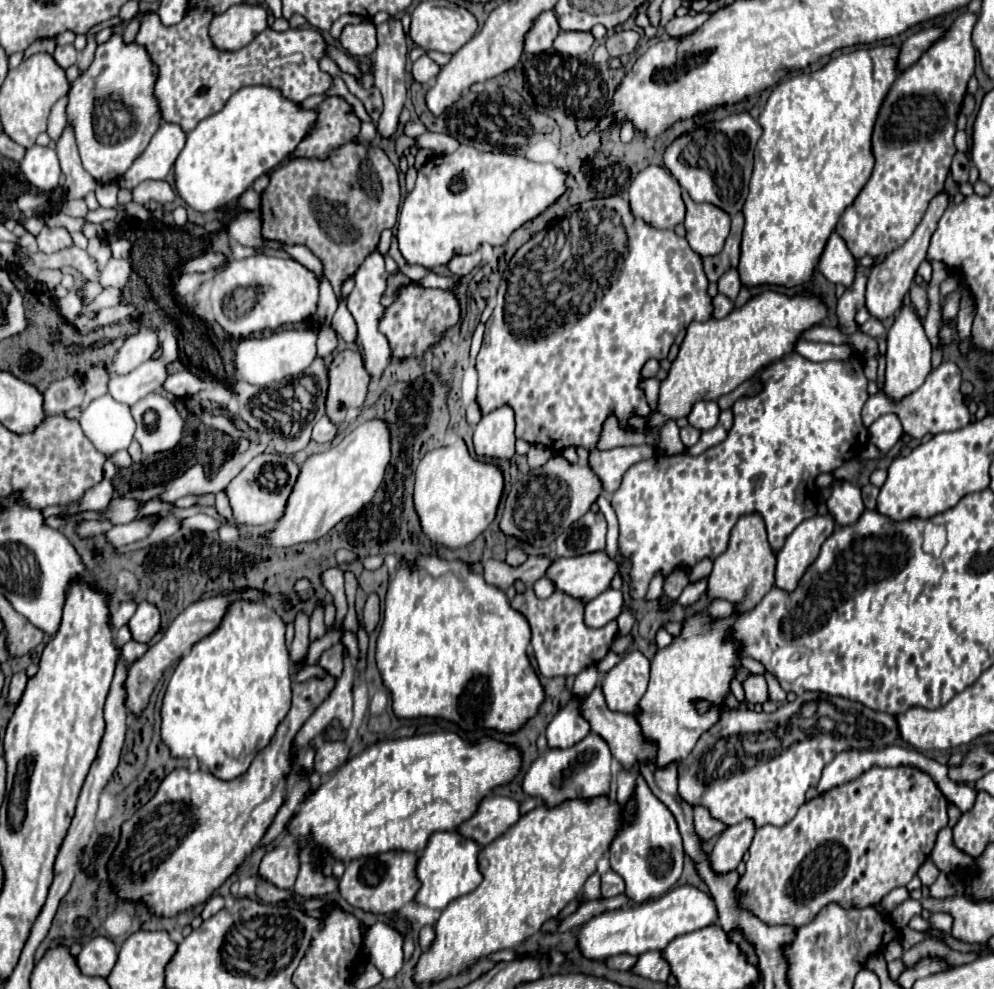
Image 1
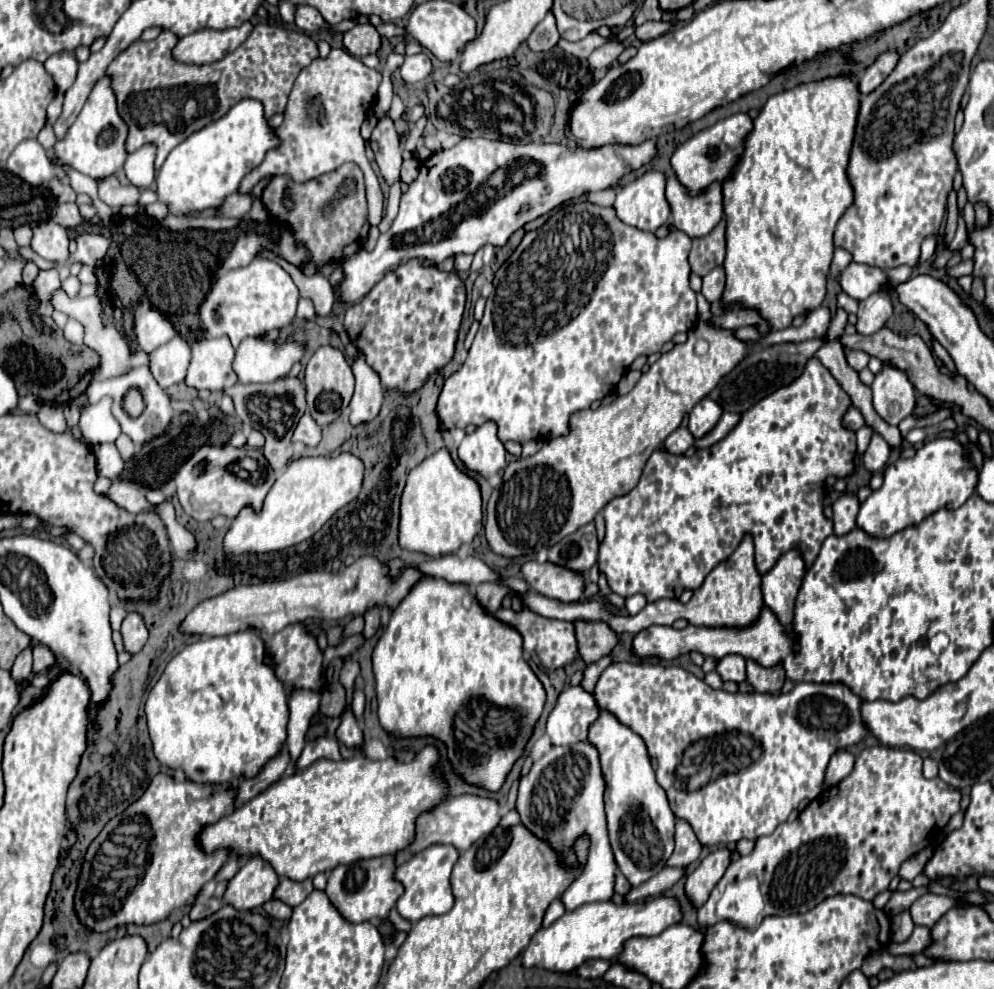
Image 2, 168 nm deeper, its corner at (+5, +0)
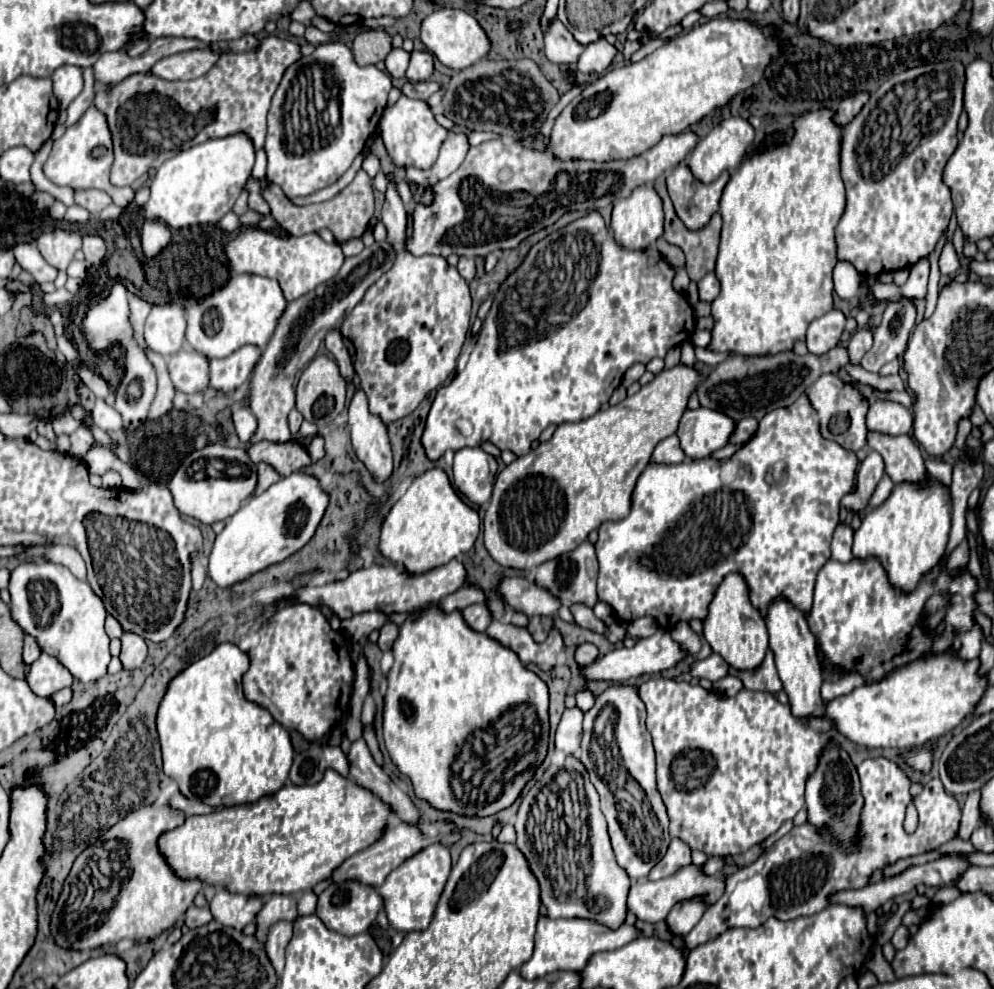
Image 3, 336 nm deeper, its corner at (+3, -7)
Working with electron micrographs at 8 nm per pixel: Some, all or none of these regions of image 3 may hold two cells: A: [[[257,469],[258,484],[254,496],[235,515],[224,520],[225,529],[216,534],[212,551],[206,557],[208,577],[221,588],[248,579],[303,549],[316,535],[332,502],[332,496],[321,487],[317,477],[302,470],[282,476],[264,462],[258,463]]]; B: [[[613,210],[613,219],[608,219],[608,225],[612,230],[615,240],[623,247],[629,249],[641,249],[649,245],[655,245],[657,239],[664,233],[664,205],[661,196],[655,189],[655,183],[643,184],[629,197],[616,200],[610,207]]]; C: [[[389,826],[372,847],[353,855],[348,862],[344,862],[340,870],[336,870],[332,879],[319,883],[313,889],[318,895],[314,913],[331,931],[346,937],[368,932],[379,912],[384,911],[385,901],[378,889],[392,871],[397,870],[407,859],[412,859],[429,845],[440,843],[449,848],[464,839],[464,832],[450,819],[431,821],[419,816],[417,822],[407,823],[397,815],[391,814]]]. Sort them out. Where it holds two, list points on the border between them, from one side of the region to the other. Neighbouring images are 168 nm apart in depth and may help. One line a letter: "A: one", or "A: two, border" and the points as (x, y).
A: two, border (282, 476), (265, 490), (254, 495)
B: one
C: two, border (377, 889), (357, 878), (348, 878), (340, 882), (332, 881), (318, 896)

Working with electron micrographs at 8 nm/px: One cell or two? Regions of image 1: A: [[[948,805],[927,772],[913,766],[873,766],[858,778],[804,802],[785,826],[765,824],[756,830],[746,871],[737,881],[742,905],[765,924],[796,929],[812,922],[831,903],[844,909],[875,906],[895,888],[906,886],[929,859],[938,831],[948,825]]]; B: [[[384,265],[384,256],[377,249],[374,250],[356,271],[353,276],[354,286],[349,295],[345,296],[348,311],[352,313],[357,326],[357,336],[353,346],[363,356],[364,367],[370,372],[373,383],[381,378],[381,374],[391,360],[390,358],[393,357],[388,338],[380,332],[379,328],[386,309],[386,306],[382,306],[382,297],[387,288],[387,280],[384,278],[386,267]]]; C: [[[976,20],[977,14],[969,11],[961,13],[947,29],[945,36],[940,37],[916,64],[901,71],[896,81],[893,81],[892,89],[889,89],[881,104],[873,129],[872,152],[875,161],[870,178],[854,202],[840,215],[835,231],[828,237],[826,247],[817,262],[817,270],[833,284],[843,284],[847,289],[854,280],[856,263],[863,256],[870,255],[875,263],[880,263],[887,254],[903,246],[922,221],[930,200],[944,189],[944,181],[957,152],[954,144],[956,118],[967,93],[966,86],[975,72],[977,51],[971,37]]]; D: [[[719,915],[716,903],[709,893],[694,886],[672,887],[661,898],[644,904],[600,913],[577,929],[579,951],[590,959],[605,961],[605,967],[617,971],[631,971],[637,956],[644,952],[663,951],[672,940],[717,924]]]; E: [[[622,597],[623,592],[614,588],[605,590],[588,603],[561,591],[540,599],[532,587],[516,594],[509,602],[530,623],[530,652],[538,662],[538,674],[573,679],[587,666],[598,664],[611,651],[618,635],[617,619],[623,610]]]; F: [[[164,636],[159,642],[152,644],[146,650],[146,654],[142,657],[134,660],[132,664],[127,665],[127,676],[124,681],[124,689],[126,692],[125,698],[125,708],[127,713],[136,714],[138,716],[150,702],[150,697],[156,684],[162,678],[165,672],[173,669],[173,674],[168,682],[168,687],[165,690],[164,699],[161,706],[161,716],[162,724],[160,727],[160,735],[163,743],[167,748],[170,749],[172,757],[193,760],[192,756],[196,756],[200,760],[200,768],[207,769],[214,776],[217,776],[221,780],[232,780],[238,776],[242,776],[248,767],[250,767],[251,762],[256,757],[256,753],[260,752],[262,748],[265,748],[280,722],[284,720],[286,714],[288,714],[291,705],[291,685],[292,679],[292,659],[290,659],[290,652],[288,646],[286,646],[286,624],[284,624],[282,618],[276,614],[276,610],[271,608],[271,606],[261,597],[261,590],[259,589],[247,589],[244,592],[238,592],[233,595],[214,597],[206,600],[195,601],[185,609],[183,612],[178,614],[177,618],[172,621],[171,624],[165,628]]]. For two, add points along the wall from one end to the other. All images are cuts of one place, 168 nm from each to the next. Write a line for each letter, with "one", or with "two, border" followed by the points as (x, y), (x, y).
A: one
B: one
C: two, border (834, 231), (844, 241), (849, 252), (857, 260)
D: two, border (636, 957), (632, 954), (616, 954), (607, 957), (605, 960)
E: two, border (585, 603), (583, 618), (589, 626), (599, 627), (611, 619), (616, 619)
F: two, border (261, 597), (252, 600), (236, 598), (227, 607), (219, 624), (202, 637), (173, 668)

